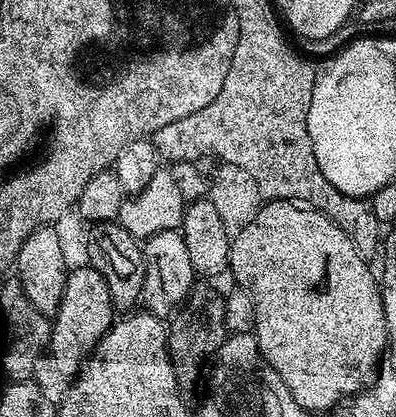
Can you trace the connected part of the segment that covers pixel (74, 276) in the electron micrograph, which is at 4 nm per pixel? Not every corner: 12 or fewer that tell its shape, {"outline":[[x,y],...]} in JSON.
{"outline":[[82,263],[66,275],[48,357],[65,379],[115,320],[108,283]]}

